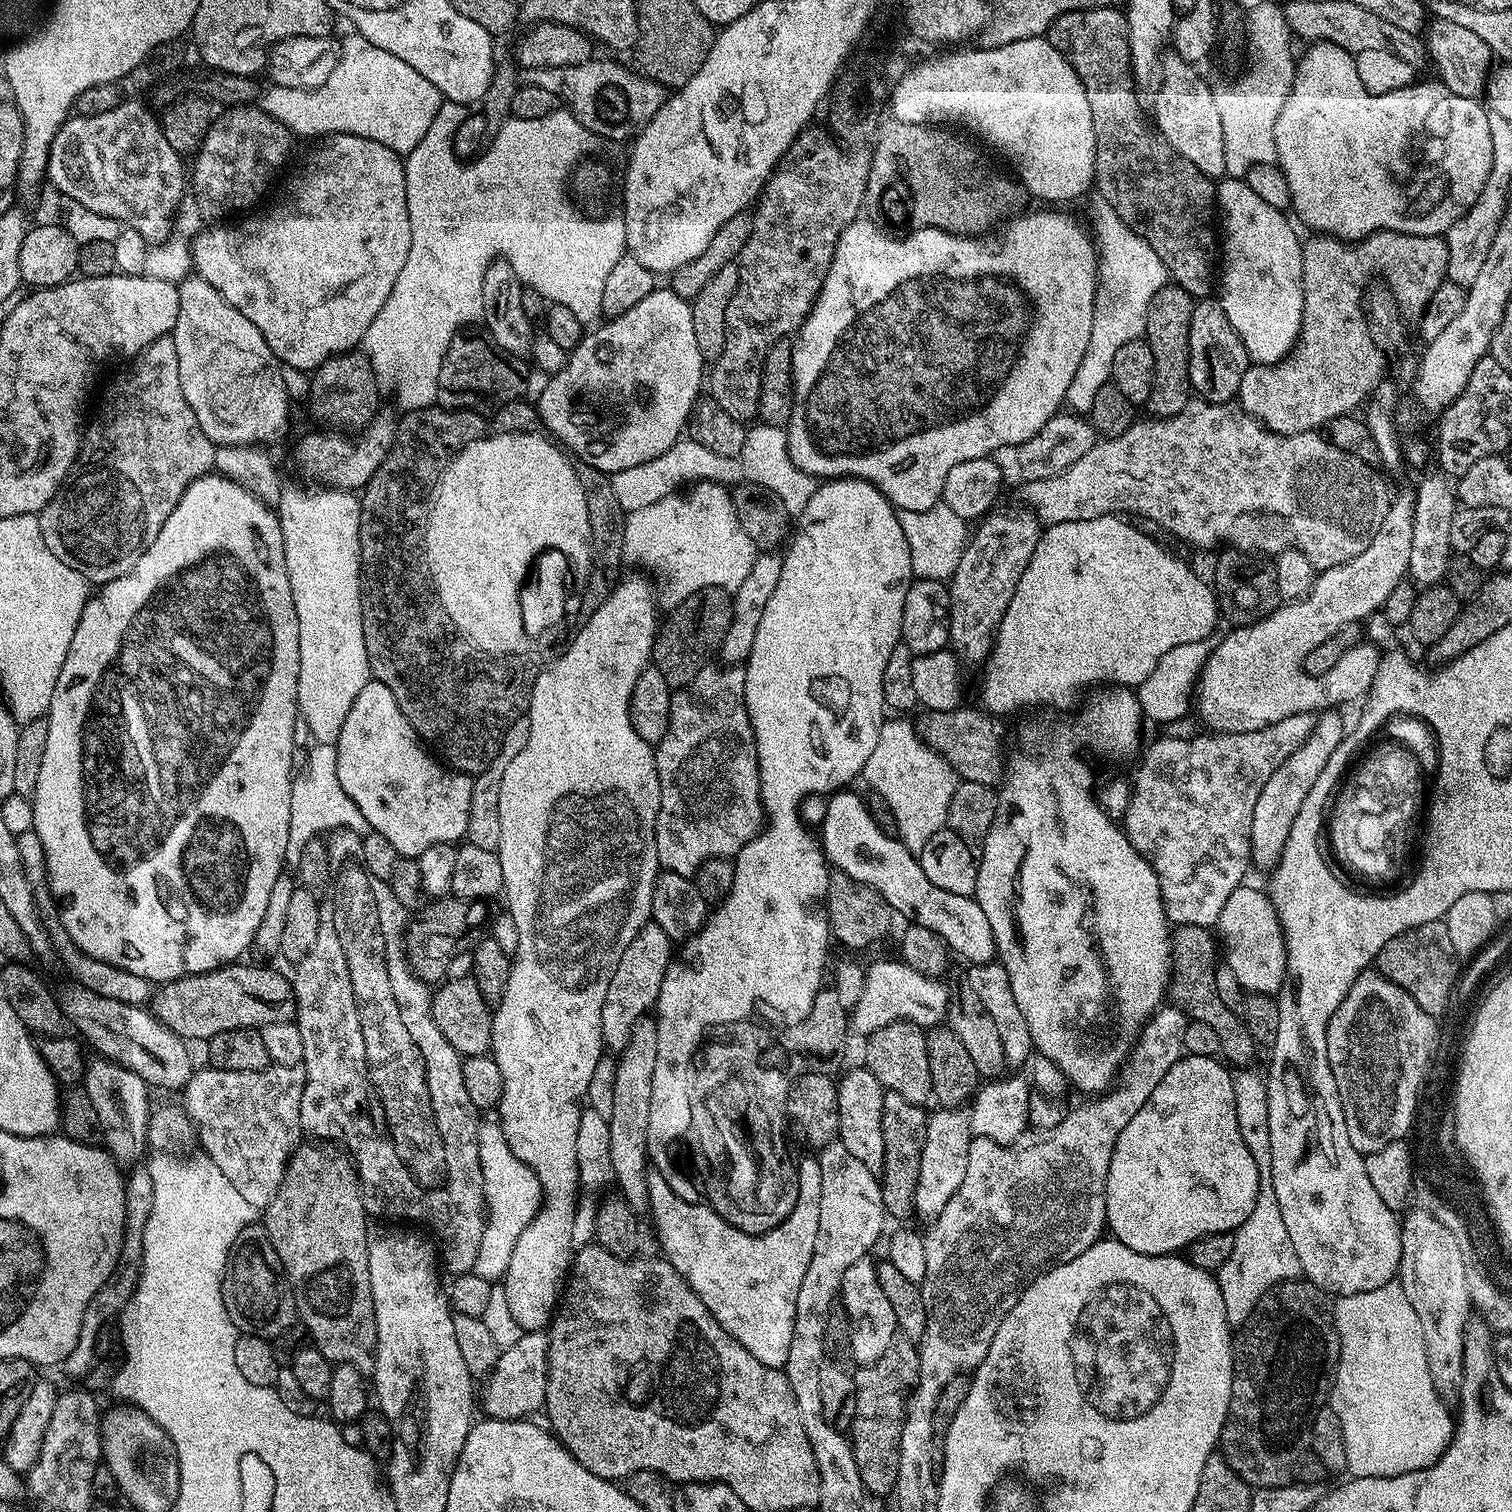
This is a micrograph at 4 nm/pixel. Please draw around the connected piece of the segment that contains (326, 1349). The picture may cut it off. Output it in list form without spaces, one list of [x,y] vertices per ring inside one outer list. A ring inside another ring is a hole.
[[[301,1143],[296,1151],[292,1153],[292,1157],[288,1160],[288,1169],[286,1170],[284,1181],[278,1190],[278,1194],[274,1194],[274,1198],[270,1201],[268,1207],[263,1209],[262,1223],[264,1229],[268,1231],[268,1237],[274,1246],[274,1250],[278,1254],[278,1258],[282,1262],[284,1275],[287,1276],[288,1283],[292,1286],[292,1292],[296,1296],[298,1320],[306,1329],[311,1343],[333,1366],[337,1364],[349,1364],[350,1366],[354,1366],[358,1371],[368,1374],[371,1373],[376,1366],[376,1315],[374,1314],[374,1298],[370,1290],[368,1262],[368,1234],[370,1231],[370,1225],[368,1225],[368,1223],[370,1223],[370,1217],[368,1213],[364,1211],[364,1200],[360,1196],[360,1178],[356,1175],[355,1164],[352,1163],[347,1155],[341,1154],[341,1156],[335,1156],[335,1154],[328,1149],[331,1147],[317,1146],[315,1143],[312,1144]]]

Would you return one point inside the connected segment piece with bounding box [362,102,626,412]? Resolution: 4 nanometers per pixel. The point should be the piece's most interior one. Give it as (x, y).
(510, 200)

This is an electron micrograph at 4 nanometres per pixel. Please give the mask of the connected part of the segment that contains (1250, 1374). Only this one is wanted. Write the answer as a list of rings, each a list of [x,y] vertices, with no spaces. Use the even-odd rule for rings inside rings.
[[[1303,1278],[1287,1280],[1276,1284],[1254,1306],[1250,1318],[1244,1324],[1239,1325],[1234,1336],[1232,1346],[1232,1397],[1228,1407],[1228,1417],[1224,1423],[1224,1429],[1220,1435],[1219,1451],[1222,1453],[1226,1463],[1253,1489],[1277,1488],[1283,1484],[1291,1484],[1296,1479],[1296,1468],[1301,1460],[1305,1459],[1306,1453],[1312,1447],[1312,1427],[1318,1410],[1329,1403],[1330,1393],[1336,1379],[1336,1367],[1340,1361],[1340,1335],[1336,1329],[1336,1314],[1333,1301],[1329,1293],[1323,1292],[1318,1286]]]

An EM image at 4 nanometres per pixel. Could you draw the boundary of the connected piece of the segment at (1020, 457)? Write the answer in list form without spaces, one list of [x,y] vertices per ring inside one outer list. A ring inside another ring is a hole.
[[[1057,414],[1046,422],[1046,426],[1034,438],[1026,442],[1018,442],[1014,446],[1002,446],[994,453],[994,459],[1004,475],[1005,485],[1023,486],[1039,480],[1050,480],[1053,476],[1062,474],[1082,454],[1090,454],[1090,450],[1098,443],[1098,433],[1083,415]]]

